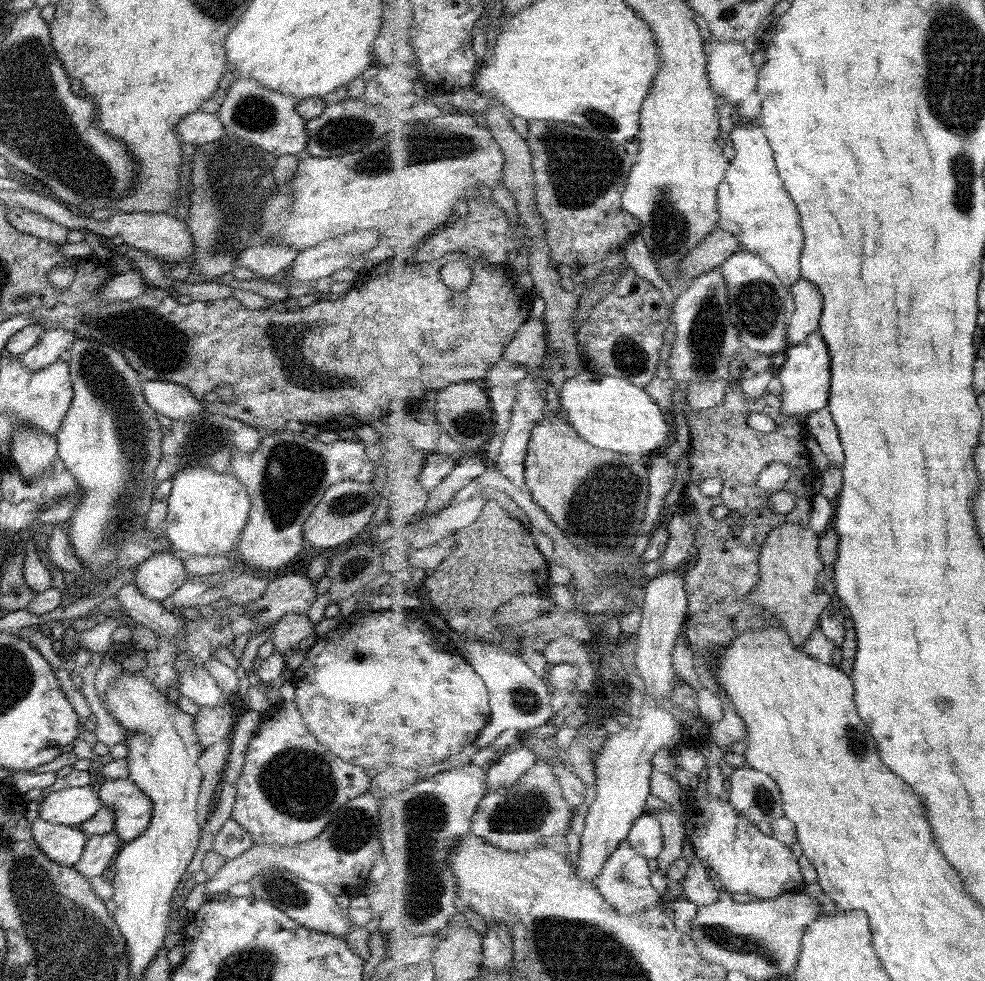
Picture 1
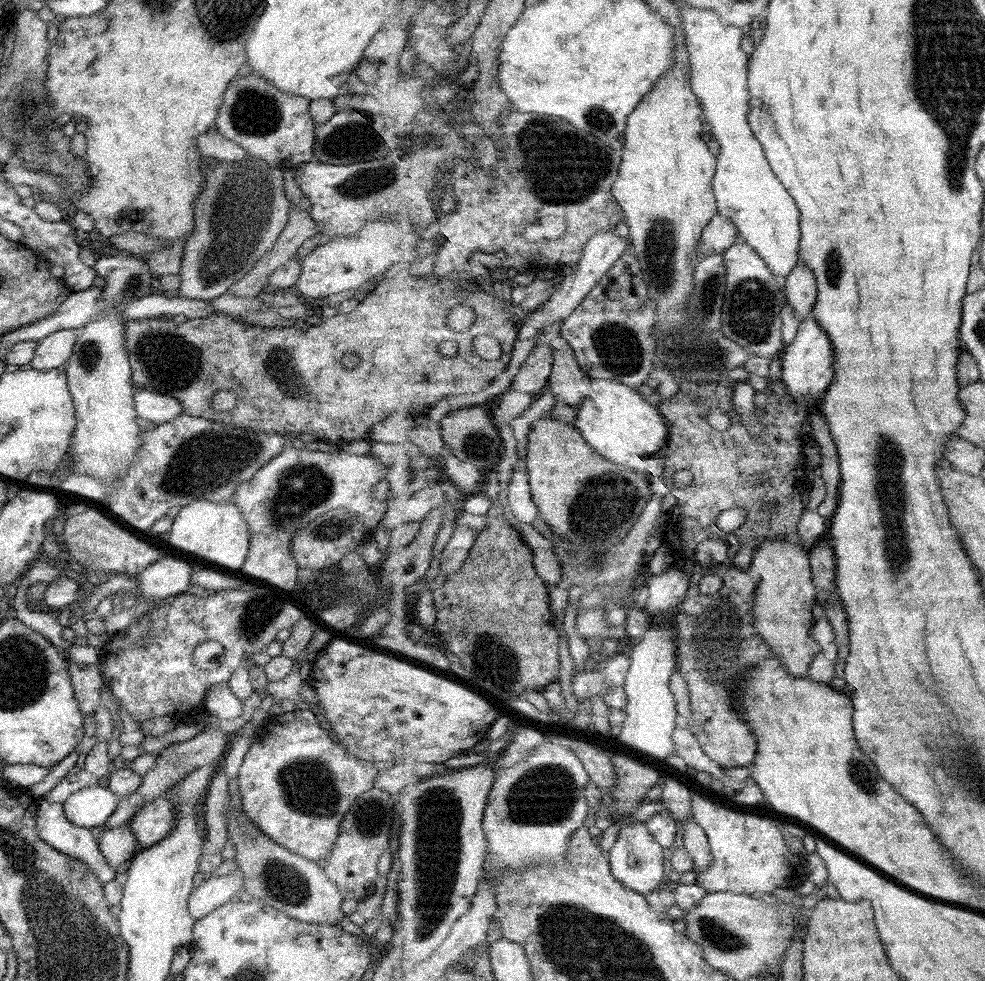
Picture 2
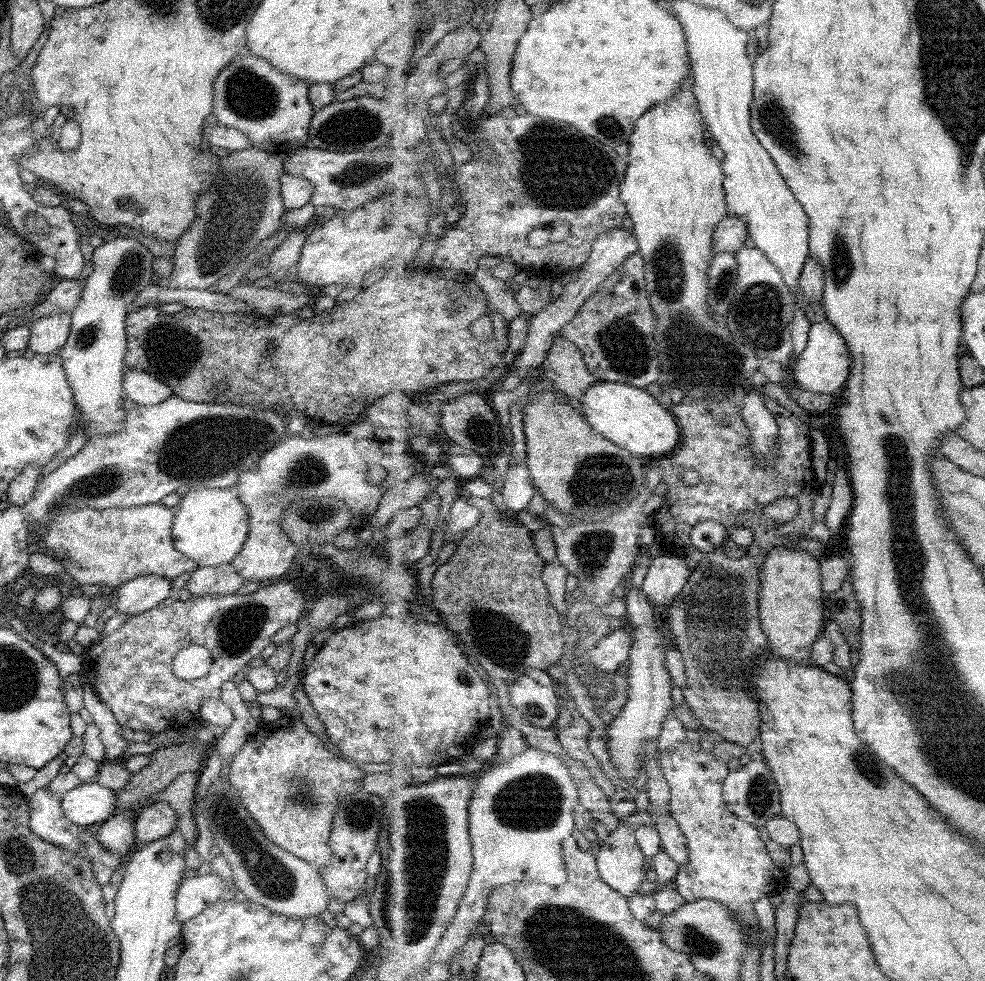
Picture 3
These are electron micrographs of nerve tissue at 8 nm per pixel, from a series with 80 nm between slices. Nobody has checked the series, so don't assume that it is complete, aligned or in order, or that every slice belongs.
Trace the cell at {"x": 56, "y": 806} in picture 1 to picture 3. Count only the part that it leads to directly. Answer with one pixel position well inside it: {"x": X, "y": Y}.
{"x": 88, "y": 804}

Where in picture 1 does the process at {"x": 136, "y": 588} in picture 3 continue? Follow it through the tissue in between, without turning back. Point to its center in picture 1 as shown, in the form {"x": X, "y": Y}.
{"x": 157, "y": 577}

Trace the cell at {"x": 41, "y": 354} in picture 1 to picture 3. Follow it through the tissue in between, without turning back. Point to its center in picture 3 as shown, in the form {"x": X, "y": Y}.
{"x": 47, "y": 334}

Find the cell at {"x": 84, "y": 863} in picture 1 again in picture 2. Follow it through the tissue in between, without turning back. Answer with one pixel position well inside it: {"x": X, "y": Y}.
{"x": 117, "y": 847}

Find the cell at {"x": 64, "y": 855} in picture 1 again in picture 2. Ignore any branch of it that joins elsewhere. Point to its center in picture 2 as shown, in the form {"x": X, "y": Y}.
{"x": 73, "y": 842}

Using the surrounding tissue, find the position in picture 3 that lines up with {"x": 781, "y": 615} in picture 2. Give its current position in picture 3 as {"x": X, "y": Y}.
{"x": 779, "y": 598}

